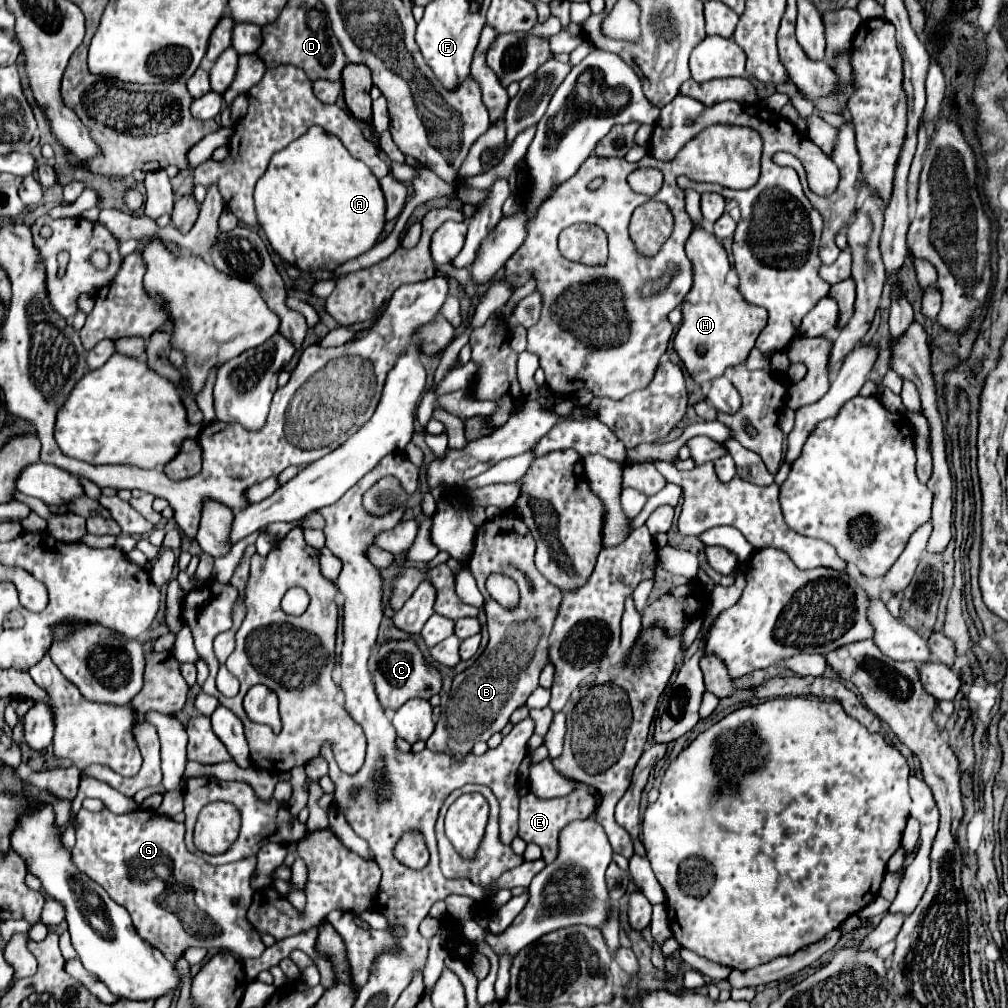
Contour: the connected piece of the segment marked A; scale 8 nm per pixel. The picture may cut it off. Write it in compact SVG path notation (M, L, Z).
M311 127L287 149L275 153L265 175L255 185L255 211L273 251L301 271L333 271L349 259L369 251L385 225L385 197L373 173L351 157L345 145L319 127Z

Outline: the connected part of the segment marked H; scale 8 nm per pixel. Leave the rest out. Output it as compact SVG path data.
M693 225L693 231L685 243L685 251L693 265L693 287L681 303L683 321L675 335L673 347L695 383L701 385L723 375L727 365L735 367L747 359L757 335L767 323L767 311L763 307L749 305L739 291L727 283L727 251L713 233Z

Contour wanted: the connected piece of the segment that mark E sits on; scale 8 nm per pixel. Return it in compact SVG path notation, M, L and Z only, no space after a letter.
M571 791L567 797L557 797L551 801L543 801L535 797L533 793L527 793L521 799L519 805L519 837L523 837L527 843L537 843L543 849L543 861L551 863L557 857L559 851L559 833L565 825L577 819L589 819L595 811L595 797L587 791Z

